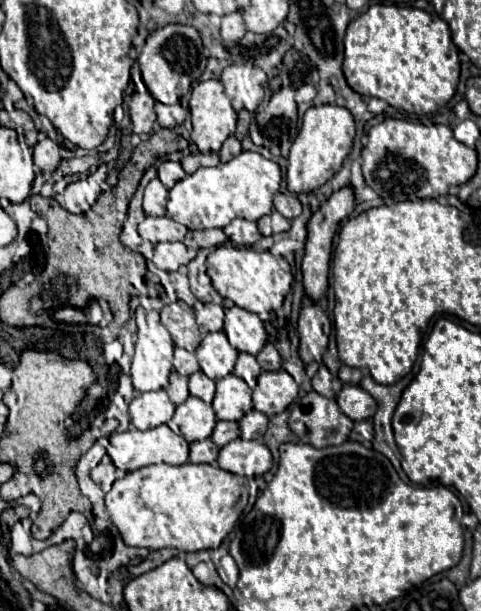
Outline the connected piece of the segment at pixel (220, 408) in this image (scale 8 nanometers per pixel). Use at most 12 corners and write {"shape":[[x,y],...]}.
{"shape":[[235,374],[217,380],[217,420],[253,410],[251,388]]}

